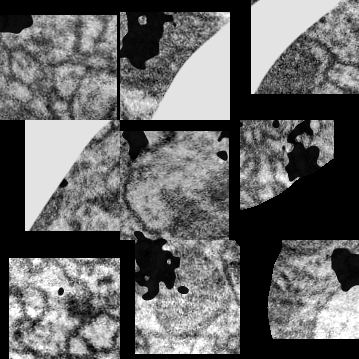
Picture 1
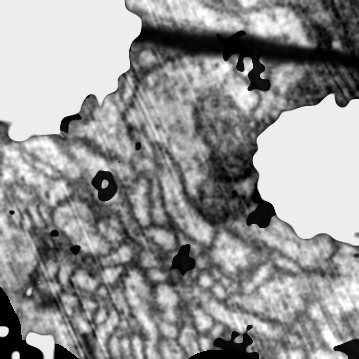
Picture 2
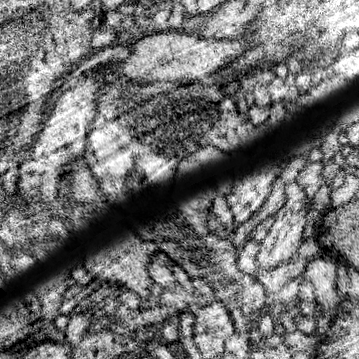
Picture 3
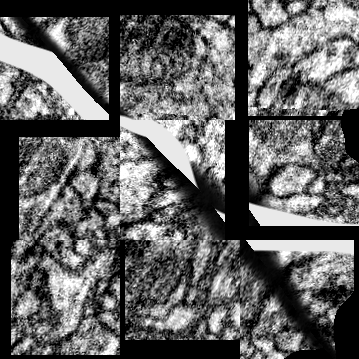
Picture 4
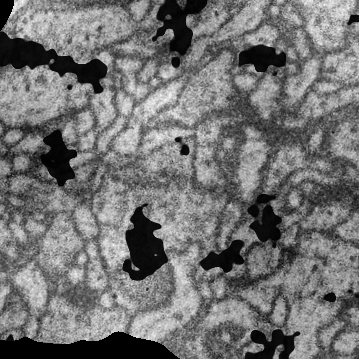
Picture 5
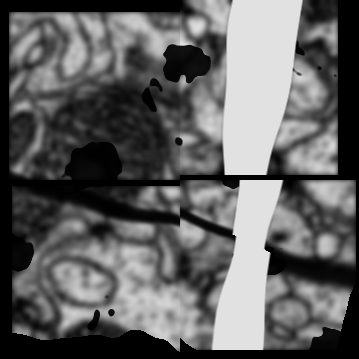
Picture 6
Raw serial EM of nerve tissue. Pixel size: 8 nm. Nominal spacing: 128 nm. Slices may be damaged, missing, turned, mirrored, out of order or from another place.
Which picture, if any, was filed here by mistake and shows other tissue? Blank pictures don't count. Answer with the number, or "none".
6

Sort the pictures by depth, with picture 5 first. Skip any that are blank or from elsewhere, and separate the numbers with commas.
5, 4, 1, 3, 2

